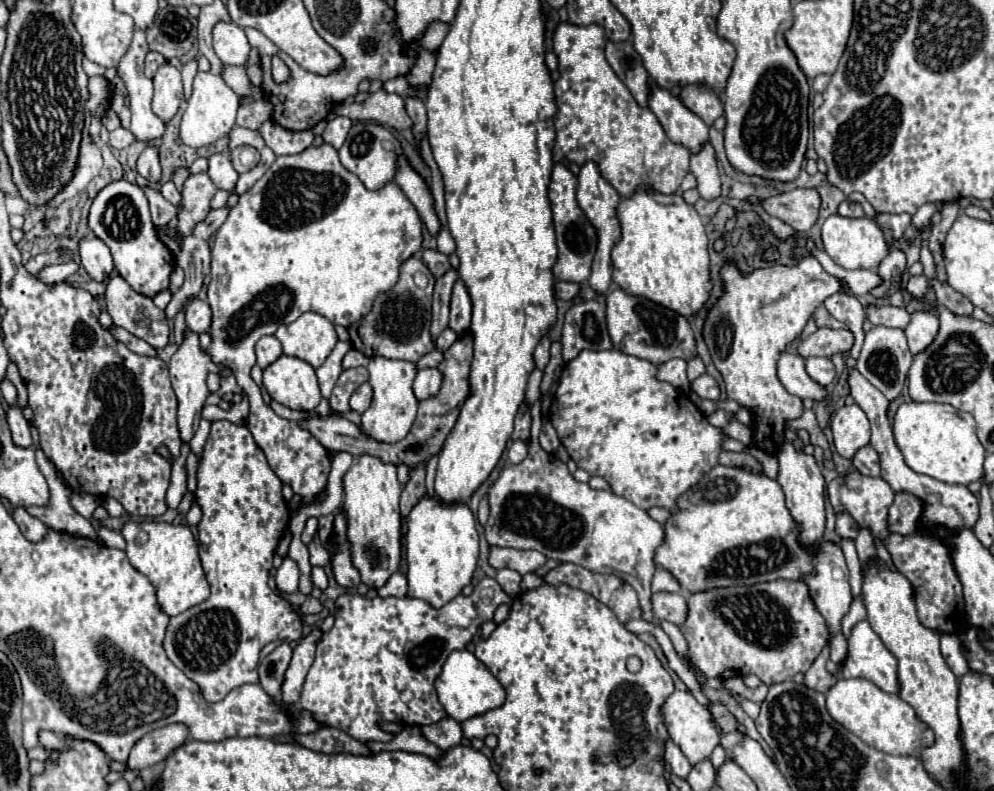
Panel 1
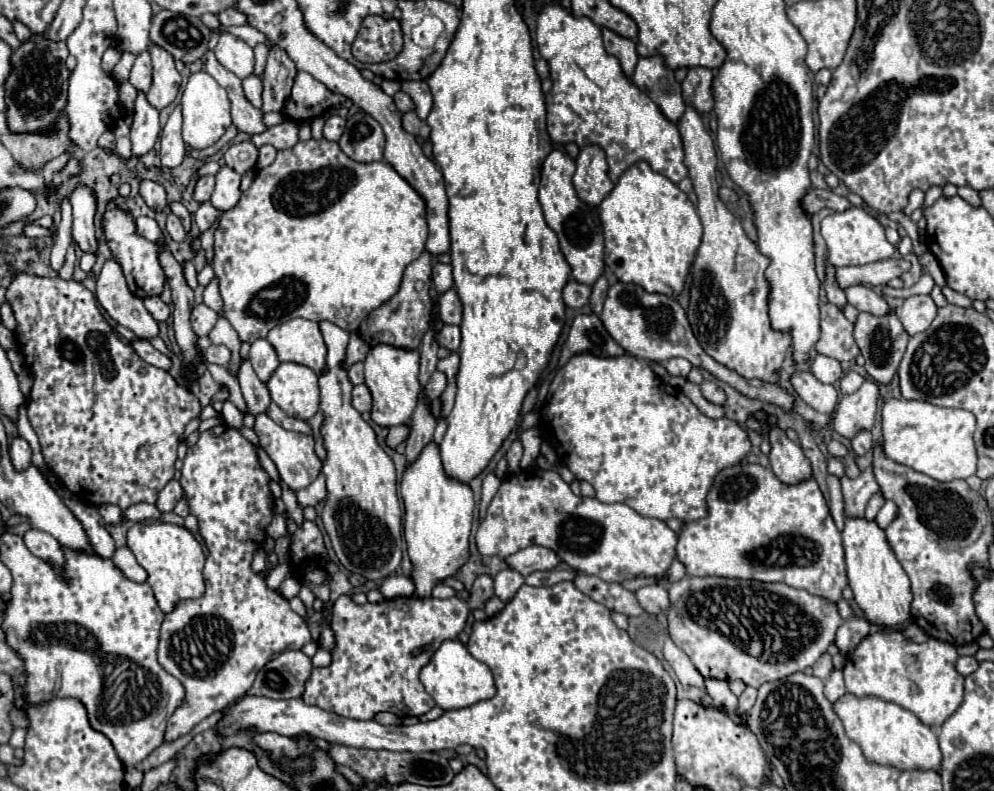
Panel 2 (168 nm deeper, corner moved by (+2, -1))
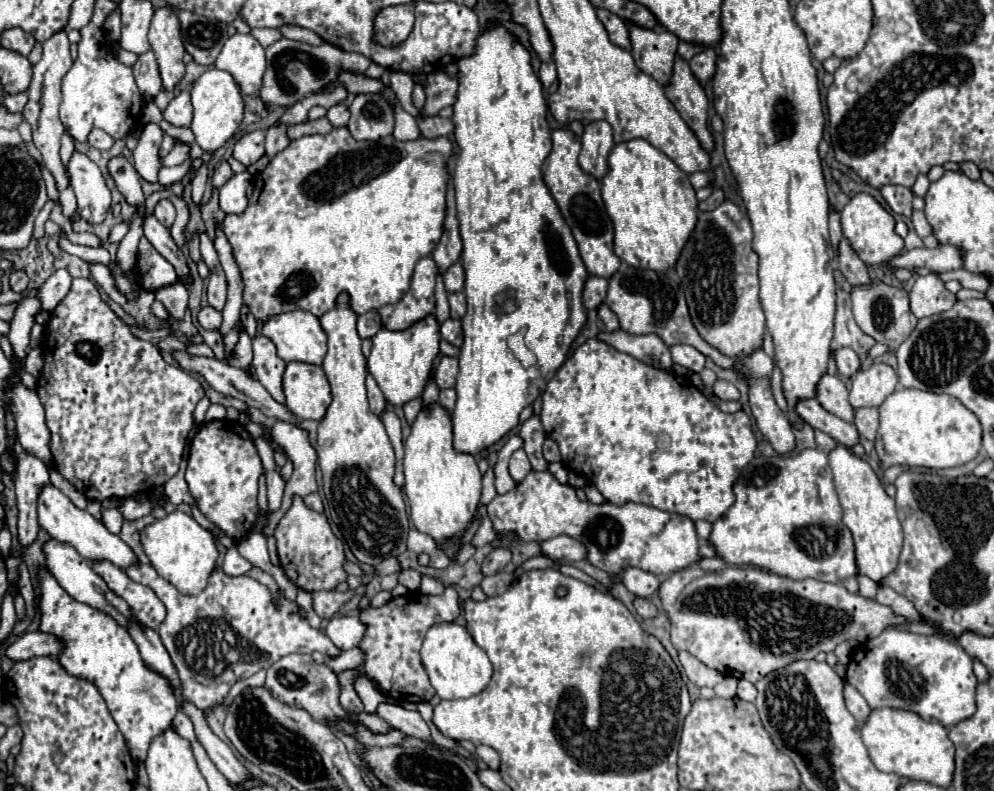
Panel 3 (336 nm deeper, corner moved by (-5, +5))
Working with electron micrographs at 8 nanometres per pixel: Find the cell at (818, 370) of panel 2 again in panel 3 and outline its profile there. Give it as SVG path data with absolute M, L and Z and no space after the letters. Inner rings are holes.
M840 348L840 350L836 350L836 352L834 352L834 360L836 360L838 374L842 374L842 376L852 376L854 372L860 370L858 354L852 352L850 348Z

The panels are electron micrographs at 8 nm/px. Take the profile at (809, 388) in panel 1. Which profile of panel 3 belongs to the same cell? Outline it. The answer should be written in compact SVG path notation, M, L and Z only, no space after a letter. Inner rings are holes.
M824 374L816 386L816 400L822 404L824 410L836 414L838 418L852 422L854 420L854 410L848 404L848 390L844 382L838 376Z

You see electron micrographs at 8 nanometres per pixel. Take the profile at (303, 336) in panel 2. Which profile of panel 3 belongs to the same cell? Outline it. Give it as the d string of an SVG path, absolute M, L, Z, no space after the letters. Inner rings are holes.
M286 312L280 316L274 316L272 320L268 320L268 324L262 324L260 332L264 336L268 336L276 348L278 348L278 356L284 362L308 362L308 364L322 364L324 356L326 356L326 332L320 326L320 320L312 314L312 312Z

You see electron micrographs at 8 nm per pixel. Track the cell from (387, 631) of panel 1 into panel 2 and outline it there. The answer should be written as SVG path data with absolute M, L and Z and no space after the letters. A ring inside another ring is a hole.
M489 574L477 576L471 596L467 602L459 598L395 598L395 600L385 600L379 604L363 604L357 606L349 596L341 596L333 604L331 612L331 628L337 638L337 646L331 652L333 662L327 668L315 668L313 674L309 676L305 684L305 692L301 700L311 706L319 706L327 712L335 712L345 718L353 720L373 720L377 712L393 712L399 718L405 716L423 716L429 712L435 702L433 698L425 692L423 684L419 682L419 670L431 660L433 652L441 646L443 640L455 640L457 634L465 628L467 616L473 608L483 608L483 602L493 596L493 578Z

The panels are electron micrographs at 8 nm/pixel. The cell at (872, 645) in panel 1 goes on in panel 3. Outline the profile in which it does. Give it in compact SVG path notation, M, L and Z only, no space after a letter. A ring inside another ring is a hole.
M886 628L880 636L870 638L856 648L856 652L848 664L846 680L866 698L870 708L890 706L890 708L912 710L912 712L920 714L924 720L938 722L946 728L972 716L972 712L976 710L974 690L976 690L978 680L972 672L972 658L966 654L966 650L962 646L958 646L956 642L950 642L942 636L920 636L920 634L904 632L904 630Z

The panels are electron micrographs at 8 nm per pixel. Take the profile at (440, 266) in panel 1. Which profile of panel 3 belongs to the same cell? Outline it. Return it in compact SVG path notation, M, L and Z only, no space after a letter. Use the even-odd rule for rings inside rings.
M454 262L444 272L444 286L446 286L446 292L460 292L464 288L464 268L460 262Z

